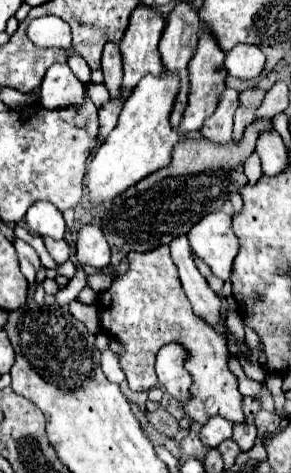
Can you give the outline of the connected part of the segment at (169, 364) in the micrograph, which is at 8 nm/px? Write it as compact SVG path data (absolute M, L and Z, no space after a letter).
M168 344L156 356L156 374L160 378L160 386L174 396L180 404L188 402L192 376L184 368L184 360L188 358L188 350L182 344Z

